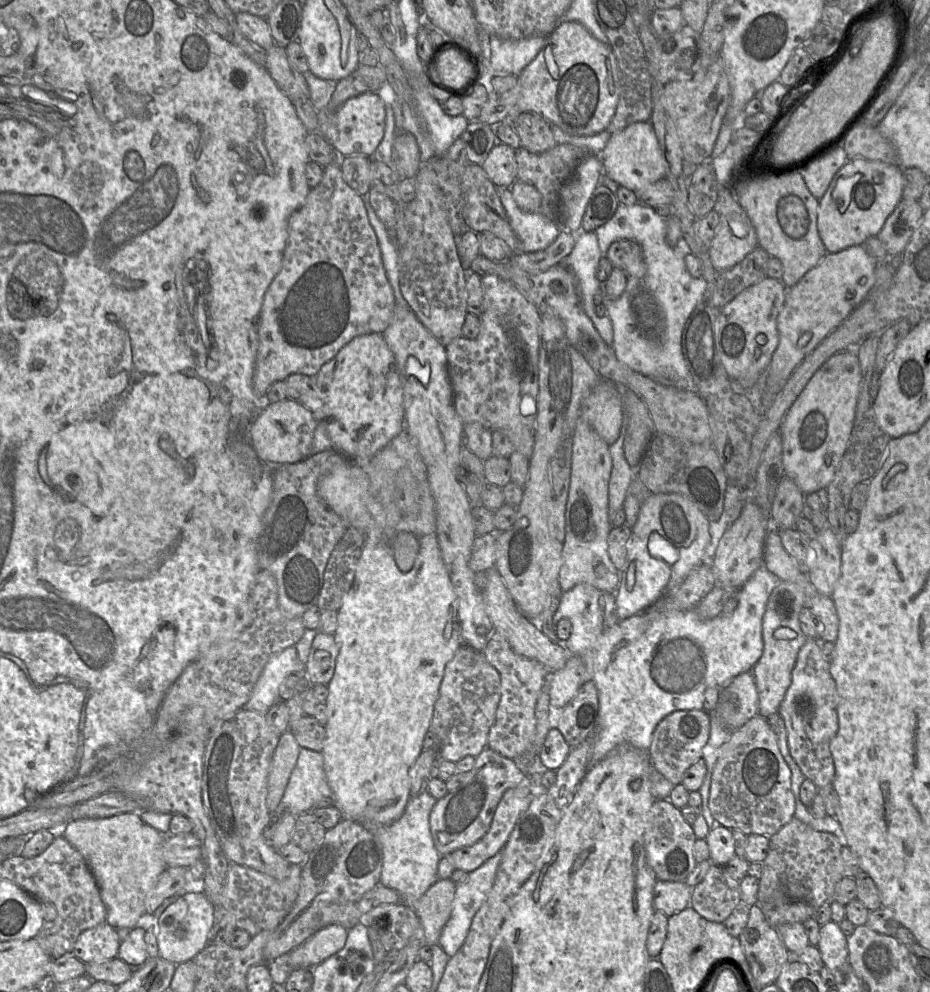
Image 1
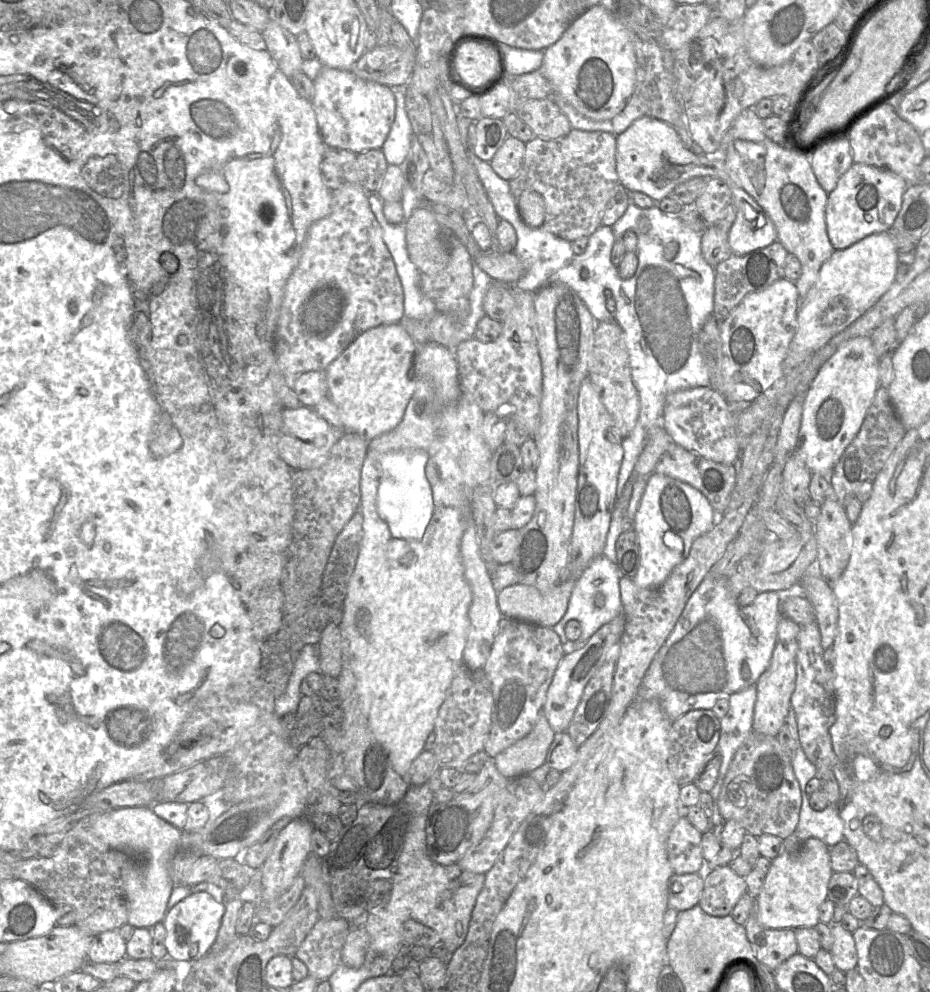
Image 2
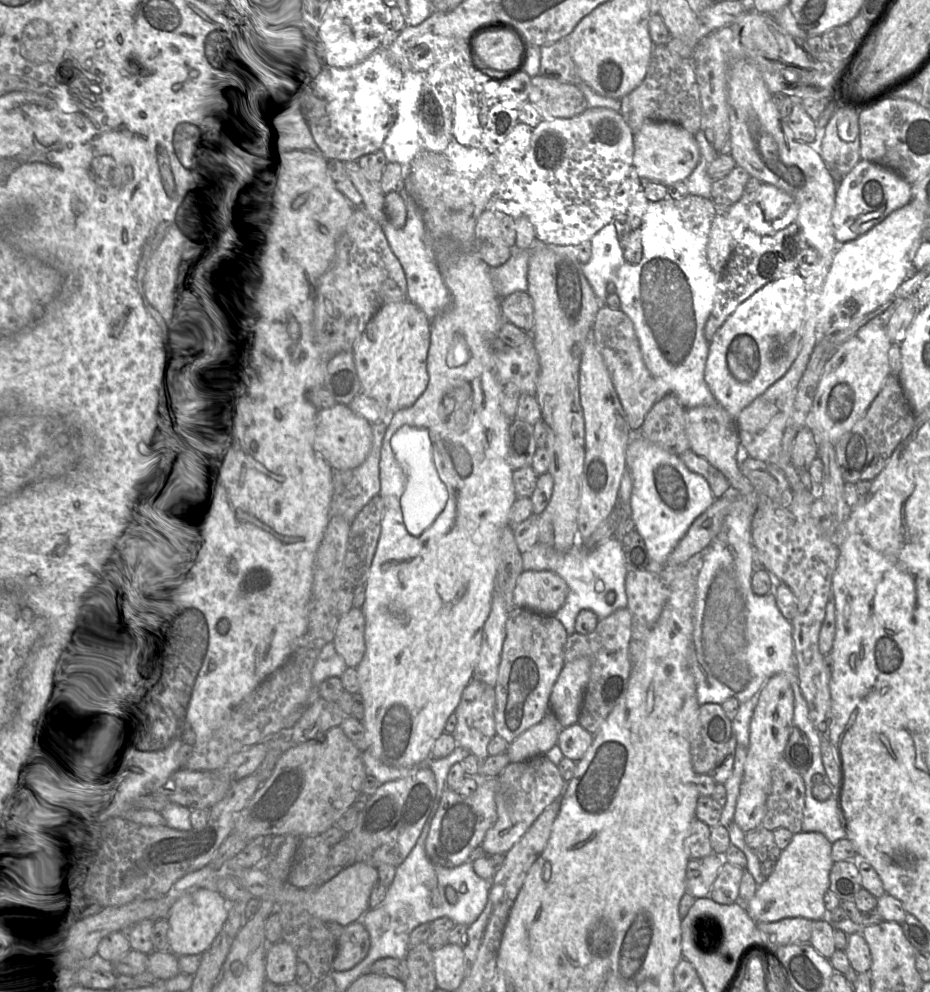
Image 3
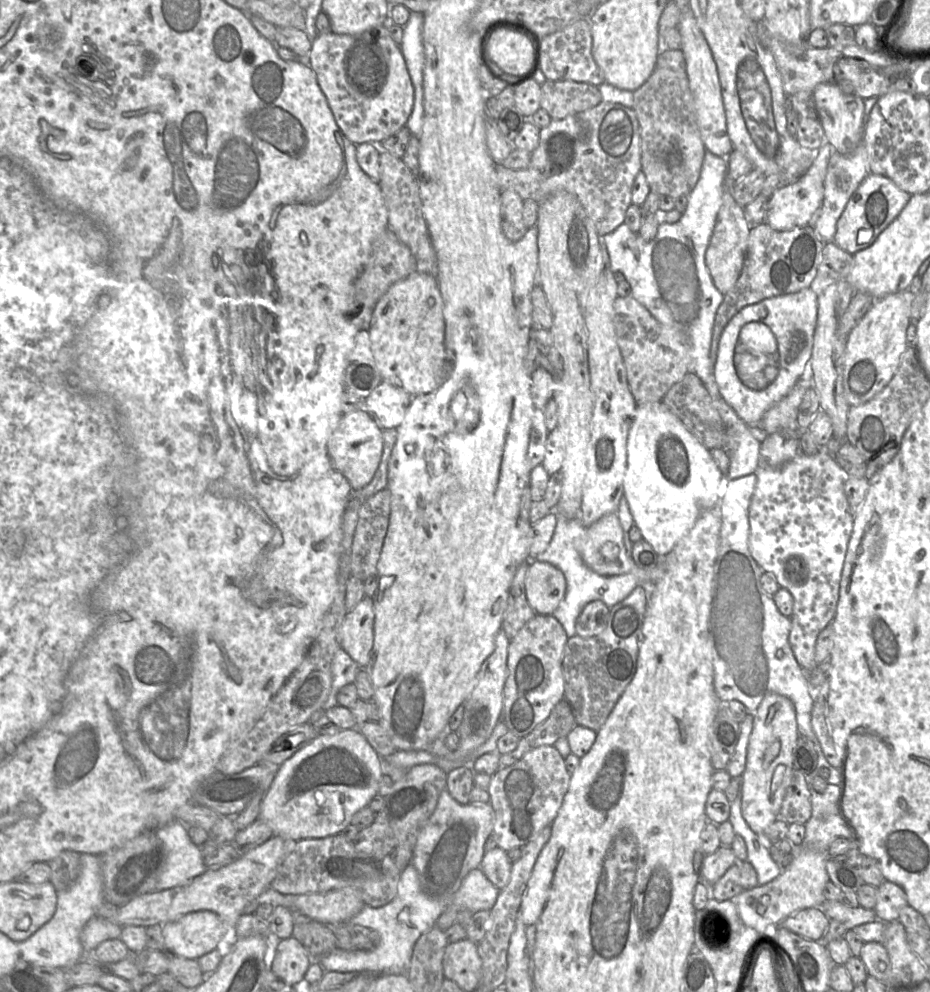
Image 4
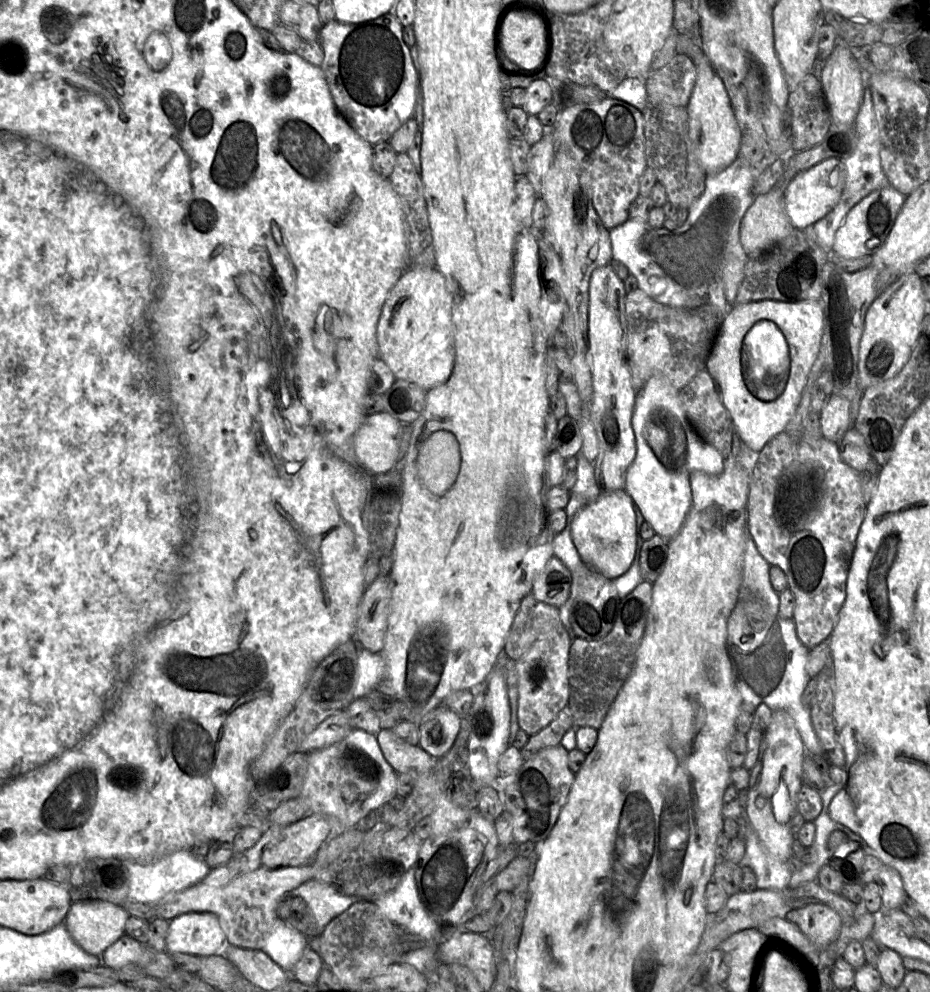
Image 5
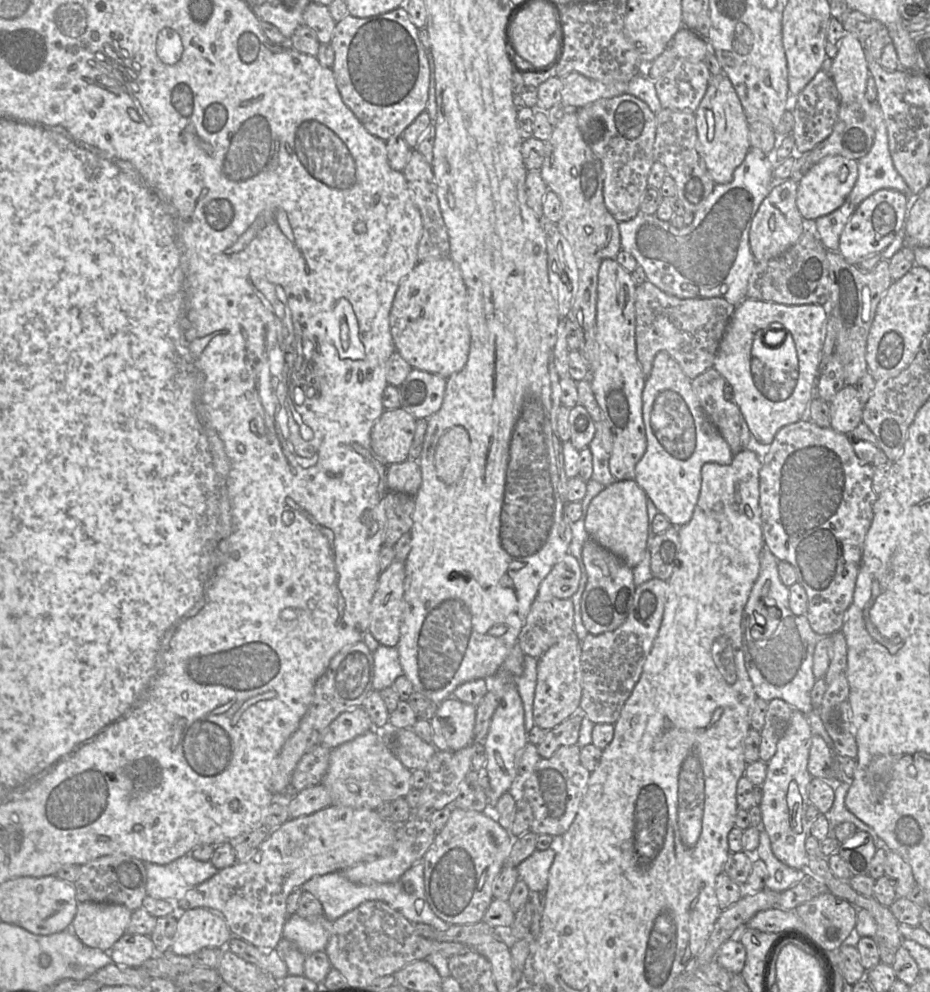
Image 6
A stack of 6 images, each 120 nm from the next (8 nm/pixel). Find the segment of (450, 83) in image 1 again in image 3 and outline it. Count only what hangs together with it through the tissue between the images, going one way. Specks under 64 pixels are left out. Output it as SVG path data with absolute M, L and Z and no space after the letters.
M498 31L481 35L468 45L469 67L488 77L499 78L515 67L521 55L521 43L507 31Z

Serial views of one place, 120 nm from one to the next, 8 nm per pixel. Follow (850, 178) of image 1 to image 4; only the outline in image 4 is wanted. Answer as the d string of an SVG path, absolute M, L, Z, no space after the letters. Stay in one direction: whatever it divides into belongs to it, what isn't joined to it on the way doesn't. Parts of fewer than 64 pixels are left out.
M870 173L850 197L837 223L832 242L850 253L868 248L879 234L898 216L910 199L910 194L901 190L889 178Z

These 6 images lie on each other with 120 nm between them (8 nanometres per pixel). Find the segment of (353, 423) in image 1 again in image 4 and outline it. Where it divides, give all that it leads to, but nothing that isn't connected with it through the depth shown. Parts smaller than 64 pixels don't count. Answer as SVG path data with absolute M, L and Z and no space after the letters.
M412 272L394 283L375 305L368 334L383 382L398 386L415 397L435 391L447 378L443 304L435 275Z

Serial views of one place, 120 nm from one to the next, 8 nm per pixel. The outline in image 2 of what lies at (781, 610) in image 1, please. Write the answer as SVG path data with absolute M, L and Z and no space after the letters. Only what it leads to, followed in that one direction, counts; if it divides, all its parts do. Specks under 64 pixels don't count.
M781 615L777 627L776 644L767 670L759 677L756 686L756 703L753 732L776 737L791 708L791 696L796 681L796 654L800 626Z

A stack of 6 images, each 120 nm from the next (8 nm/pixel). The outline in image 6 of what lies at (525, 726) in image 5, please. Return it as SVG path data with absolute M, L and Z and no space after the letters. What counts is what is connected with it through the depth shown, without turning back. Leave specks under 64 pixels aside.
M572 629L538 658L533 719L534 724L542 729L551 730L580 706L582 696L581 642Z

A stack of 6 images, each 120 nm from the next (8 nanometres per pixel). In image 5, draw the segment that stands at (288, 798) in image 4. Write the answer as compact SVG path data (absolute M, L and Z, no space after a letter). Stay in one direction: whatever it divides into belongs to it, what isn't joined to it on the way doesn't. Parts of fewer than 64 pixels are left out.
M352 729L341 741L309 753L307 772L299 797L310 806L310 814L324 816L352 829L372 810L395 797L398 774L385 759L376 734Z

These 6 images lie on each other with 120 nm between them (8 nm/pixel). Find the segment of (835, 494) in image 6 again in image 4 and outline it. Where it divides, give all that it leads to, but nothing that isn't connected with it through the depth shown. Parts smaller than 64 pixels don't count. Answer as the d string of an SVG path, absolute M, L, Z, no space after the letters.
M821 449L813 455L799 454L778 468L759 464L754 474L756 483L748 512L750 551L763 571L773 573L778 585L786 588L793 597L789 643L796 661L809 679L809 674L817 666L817 637L833 622L836 613L844 559L853 530L854 517L844 492L846 475L833 457Z

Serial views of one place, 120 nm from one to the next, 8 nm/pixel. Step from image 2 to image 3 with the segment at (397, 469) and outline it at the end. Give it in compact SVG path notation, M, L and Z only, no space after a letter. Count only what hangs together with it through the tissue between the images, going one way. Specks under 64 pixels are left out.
M404 426L390 440L396 461L406 476L406 486L400 499L403 522L407 531L418 537L422 535L444 510L447 490L440 480L432 460L428 431L422 428Z

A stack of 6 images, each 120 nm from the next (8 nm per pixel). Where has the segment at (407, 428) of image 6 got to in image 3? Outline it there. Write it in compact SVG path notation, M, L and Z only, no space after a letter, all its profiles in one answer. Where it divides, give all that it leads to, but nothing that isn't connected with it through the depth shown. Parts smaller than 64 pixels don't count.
M344 404L319 409L316 416L314 448L333 470L353 469L366 459L372 443L372 429L364 417Z

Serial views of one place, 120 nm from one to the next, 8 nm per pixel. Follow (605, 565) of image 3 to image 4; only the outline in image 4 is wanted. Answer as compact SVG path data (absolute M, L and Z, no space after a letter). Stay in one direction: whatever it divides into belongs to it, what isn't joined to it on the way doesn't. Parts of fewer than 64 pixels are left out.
M558 516L552 540L547 548L535 558L530 557L531 561L538 560L548 562L556 566L565 576L565 596L552 615L562 624L568 638L576 634L576 620L588 603L595 600L601 600L611 609L617 603L628 597L639 584L638 579L632 573L603 576L594 572L584 563L574 546L574 542L584 534L586 528L587 527L585 527L579 519L568 519L564 516Z

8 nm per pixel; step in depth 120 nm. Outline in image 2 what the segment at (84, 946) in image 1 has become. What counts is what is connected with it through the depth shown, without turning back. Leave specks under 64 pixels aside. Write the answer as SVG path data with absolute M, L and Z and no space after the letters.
M107 930L93 936L87 953L92 963L117 964L126 958L126 941L117 930Z

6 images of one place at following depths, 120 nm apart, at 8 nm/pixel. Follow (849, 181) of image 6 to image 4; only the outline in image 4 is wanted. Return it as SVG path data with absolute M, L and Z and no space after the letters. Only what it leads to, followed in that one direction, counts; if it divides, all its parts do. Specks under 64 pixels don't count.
M824 143L824 146L817 151L816 158L800 178L772 193L768 200L765 223L776 231L787 231L806 225L813 226L814 218L823 203L825 176L832 152L831 145Z

